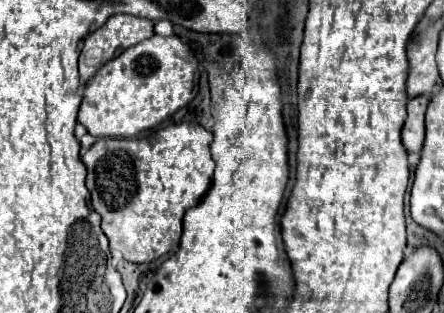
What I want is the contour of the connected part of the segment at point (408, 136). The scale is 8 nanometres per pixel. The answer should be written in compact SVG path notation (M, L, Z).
M414 97L414 101L408 101L408 119L402 129L402 141L408 153L420 151L424 143L424 113L428 107L428 97Z

